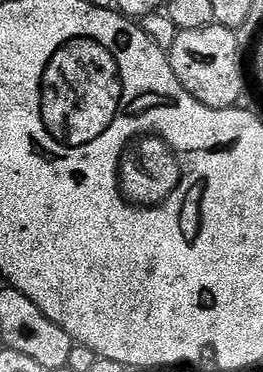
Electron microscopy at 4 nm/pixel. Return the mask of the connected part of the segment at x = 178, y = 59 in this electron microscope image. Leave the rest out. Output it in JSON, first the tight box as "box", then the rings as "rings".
{"box":[167,27,245,109],"rings":[[[204,27],[178,31],[175,43],[167,52],[171,69],[179,77],[179,85],[203,105],[211,109],[227,109],[238,106],[245,91],[245,67],[241,64],[243,48],[237,40],[237,32],[226,27]]]}

